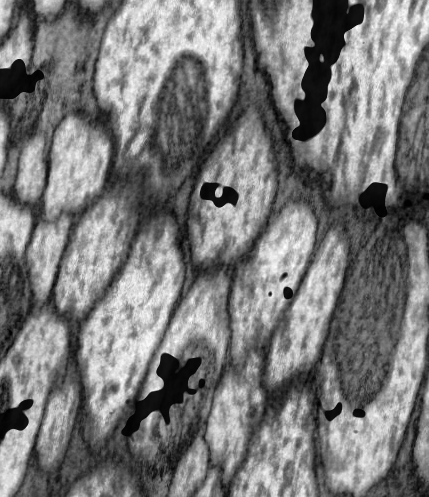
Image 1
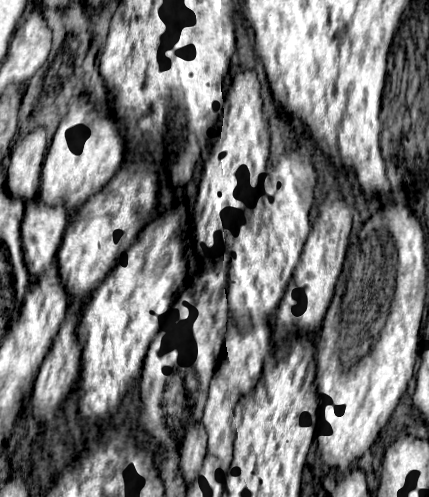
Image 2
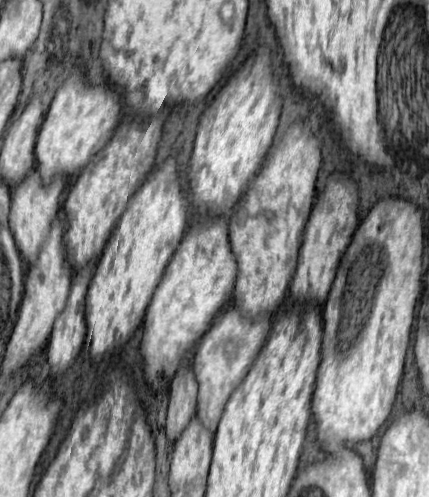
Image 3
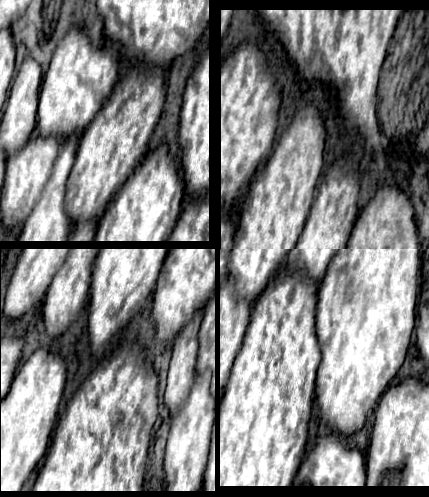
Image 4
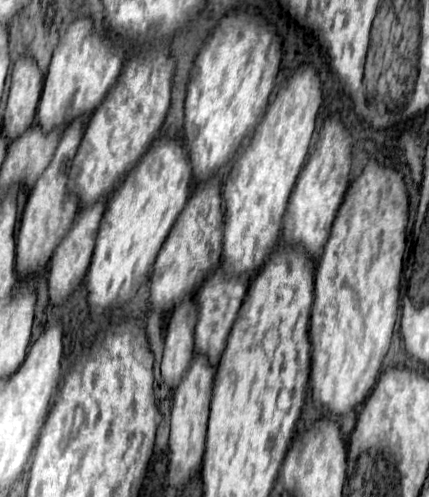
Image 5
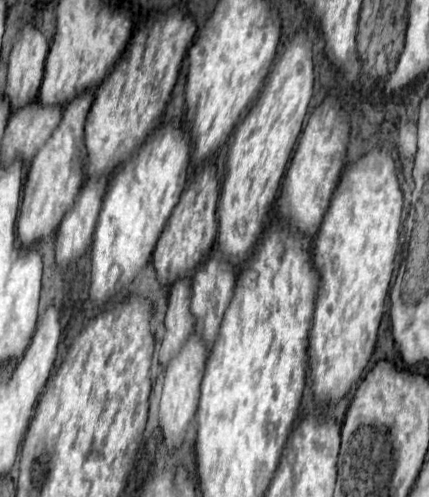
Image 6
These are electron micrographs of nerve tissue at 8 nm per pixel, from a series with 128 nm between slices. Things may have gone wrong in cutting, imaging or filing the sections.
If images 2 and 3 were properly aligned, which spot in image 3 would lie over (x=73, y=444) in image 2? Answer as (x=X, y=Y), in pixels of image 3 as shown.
(x=84, y=420)

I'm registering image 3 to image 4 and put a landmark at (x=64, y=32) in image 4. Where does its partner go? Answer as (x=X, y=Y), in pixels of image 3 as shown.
(x=70, y=50)

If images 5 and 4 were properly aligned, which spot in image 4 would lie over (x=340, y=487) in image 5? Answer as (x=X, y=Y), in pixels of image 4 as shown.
(x=348, y=478)

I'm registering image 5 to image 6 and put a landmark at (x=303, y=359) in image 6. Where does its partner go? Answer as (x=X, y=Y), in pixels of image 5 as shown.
(x=305, y=344)

